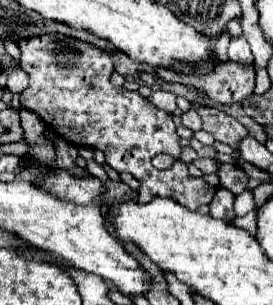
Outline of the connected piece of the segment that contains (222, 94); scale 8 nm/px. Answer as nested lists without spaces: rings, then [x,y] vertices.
[[[223,62],[211,74],[191,74],[189,86],[205,92],[219,104],[241,102],[255,90],[255,62],[249,62],[249,66],[241,66],[241,62]]]

